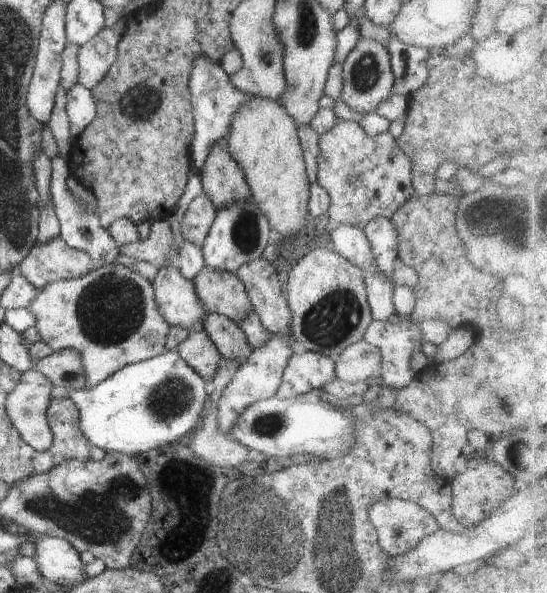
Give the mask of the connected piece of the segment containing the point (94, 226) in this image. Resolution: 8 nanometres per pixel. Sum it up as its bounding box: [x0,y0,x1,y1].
[50,153,123,269]

